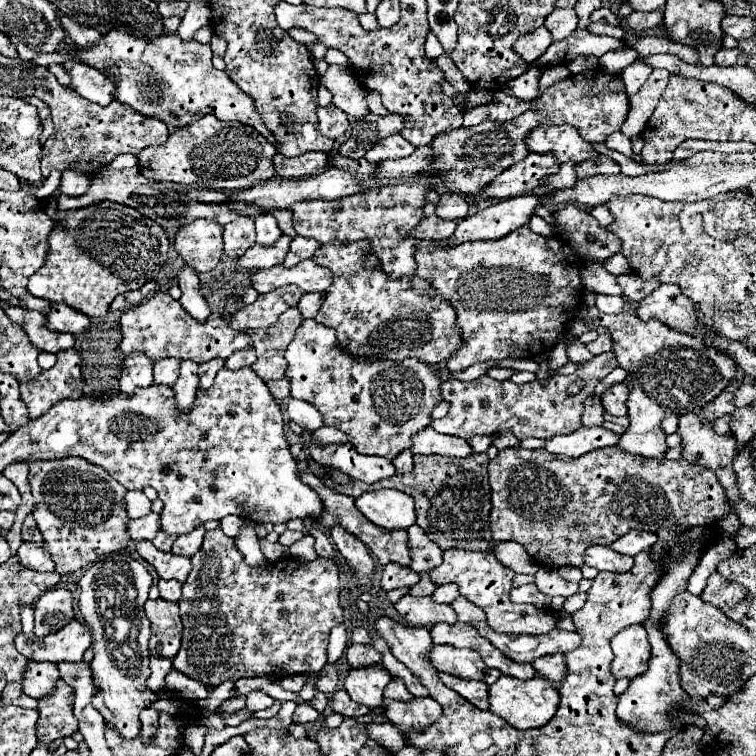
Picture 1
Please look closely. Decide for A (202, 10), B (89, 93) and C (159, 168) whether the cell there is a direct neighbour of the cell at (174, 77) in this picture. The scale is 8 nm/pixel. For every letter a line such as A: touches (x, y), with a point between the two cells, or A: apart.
A: touches (183, 39)
B: touches (102, 71)
C: touches (228, 121)

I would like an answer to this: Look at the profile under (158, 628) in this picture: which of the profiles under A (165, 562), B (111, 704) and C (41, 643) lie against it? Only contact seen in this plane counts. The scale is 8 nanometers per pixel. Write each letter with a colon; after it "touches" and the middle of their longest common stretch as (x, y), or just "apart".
A: apart
B: touches (150, 627)
C: apart

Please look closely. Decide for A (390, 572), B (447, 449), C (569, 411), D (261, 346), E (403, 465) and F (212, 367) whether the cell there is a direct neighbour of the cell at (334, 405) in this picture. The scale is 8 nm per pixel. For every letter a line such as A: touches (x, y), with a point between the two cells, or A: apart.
A: apart
B: touches (415, 433)
C: touches (439, 392)
D: touches (287, 347)
E: touches (400, 454)
F: apart

